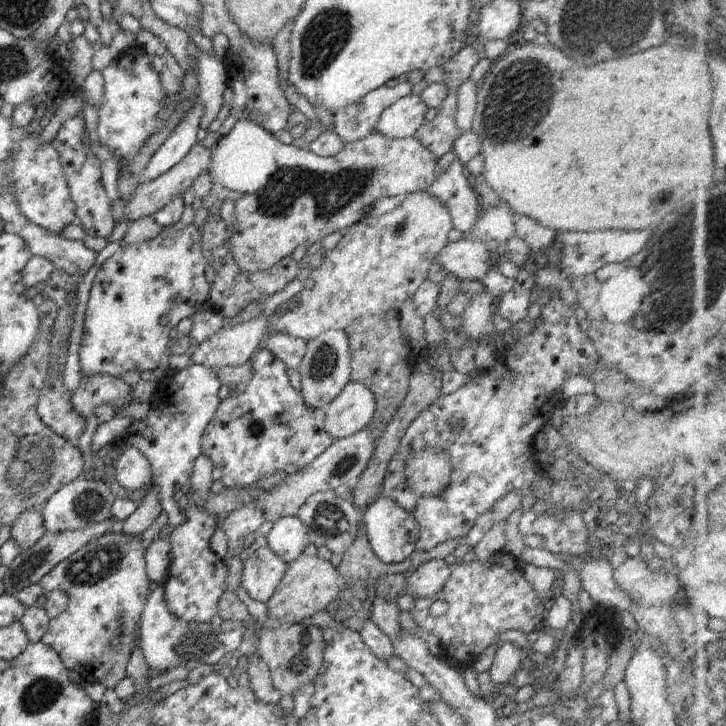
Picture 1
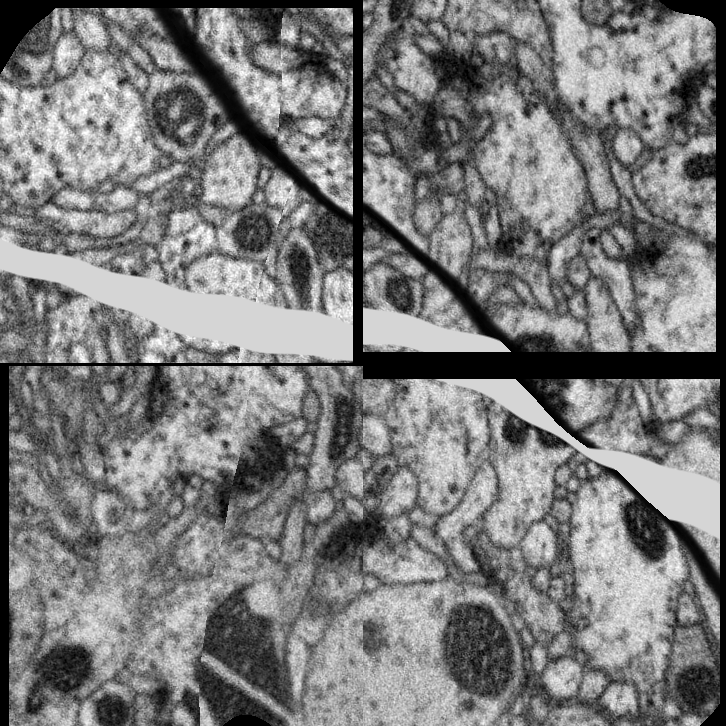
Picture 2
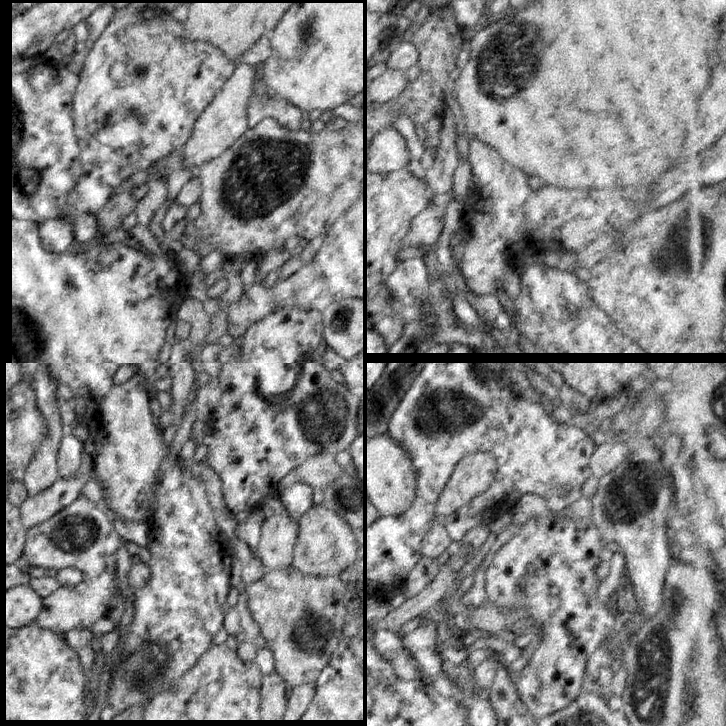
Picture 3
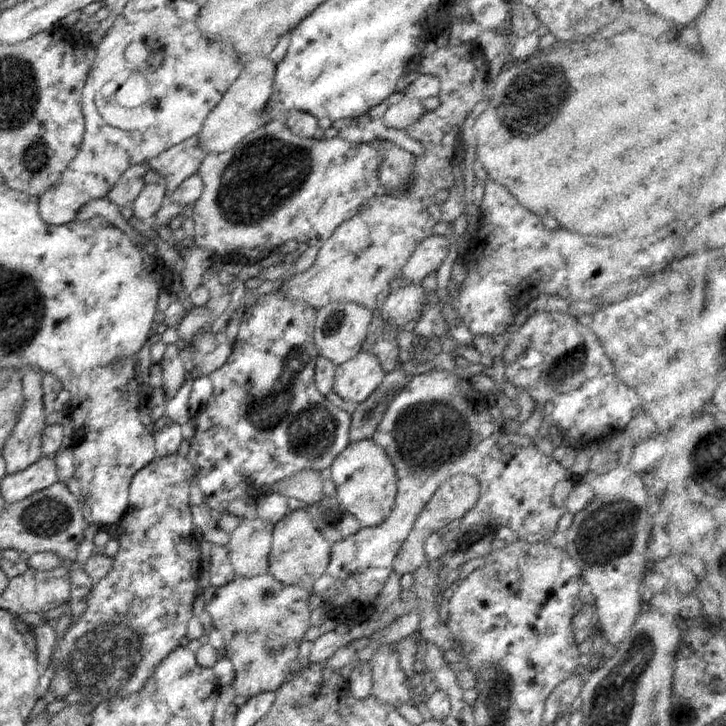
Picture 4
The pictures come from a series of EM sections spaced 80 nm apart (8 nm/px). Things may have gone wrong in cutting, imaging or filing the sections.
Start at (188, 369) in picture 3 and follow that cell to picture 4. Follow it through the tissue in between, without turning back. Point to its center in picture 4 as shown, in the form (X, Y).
(172, 370)

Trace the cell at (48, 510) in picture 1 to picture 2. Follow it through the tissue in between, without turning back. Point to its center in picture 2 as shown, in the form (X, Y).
(428, 3)

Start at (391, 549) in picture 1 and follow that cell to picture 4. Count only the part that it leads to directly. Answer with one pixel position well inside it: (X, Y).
(366, 483)

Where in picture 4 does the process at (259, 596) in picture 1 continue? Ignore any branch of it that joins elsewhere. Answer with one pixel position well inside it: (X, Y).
(250, 545)

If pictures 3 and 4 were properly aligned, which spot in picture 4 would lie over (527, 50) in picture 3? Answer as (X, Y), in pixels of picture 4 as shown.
(550, 92)

